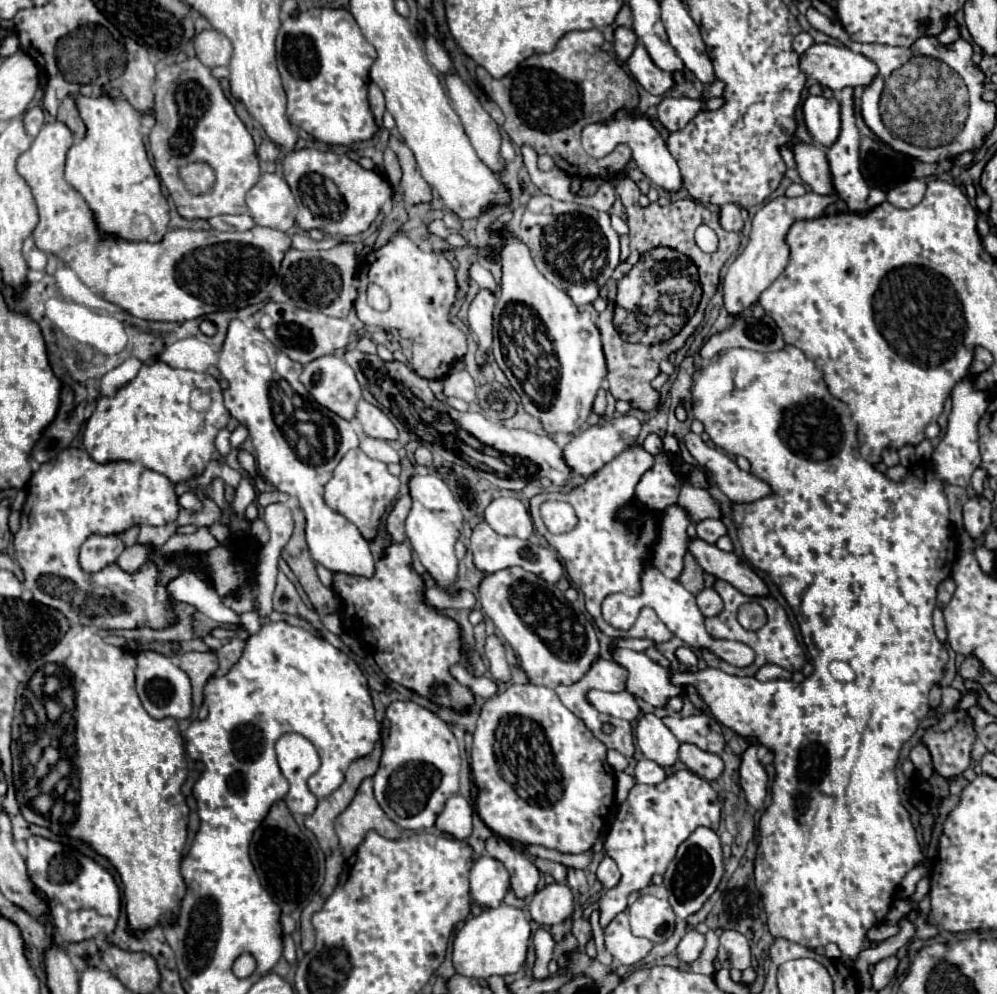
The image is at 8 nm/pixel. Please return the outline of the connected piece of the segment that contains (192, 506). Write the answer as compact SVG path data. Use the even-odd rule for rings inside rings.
M189 490L189 492L183 492L181 496L179 496L179 506L183 508L183 510L189 510L189 512L199 512L201 508L203 508L203 504L201 504L201 500L199 500L199 496L193 492L193 490Z

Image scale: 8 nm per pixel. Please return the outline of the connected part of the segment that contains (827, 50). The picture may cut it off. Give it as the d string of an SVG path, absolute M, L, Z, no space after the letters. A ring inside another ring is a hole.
M813 44L801 56L801 70L831 90L867 86L879 72L875 62L837 44Z

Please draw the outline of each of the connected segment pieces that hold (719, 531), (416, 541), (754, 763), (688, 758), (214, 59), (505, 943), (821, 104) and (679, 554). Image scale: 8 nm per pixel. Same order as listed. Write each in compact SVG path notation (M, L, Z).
M707 518L705 522L697 522L697 536L709 544L715 544L719 536L723 536L727 530L723 526L721 520L713 520L713 518Z
M439 474L413 476L409 478L407 486L409 486L409 496L413 504L405 520L405 534L409 538L409 544L415 556L421 560L427 572L437 580L441 588L447 588L455 582L455 576L457 576L455 542L463 528L463 516L461 516L459 504Z
M751 744L743 756L741 756L741 768L739 768L739 782L741 782L741 788L745 792L745 798L747 802L759 810L763 808L763 802L765 802L765 796L767 796L767 782L769 782L769 776L765 772L765 766L759 762L757 758L757 746Z
M681 744L679 746L679 760L697 776L705 780L715 780L723 772L723 760L717 754L703 752L701 748L693 744Z
M203 30L195 36L197 58L207 66L227 66L231 60L231 42L217 30Z
M507 904L483 910L483 914L469 918L457 932L453 940L453 966L457 974L469 978L517 974L525 964L529 940L531 940L531 928L523 910Z
M809 96L803 102L803 118L813 142L829 148L837 140L841 130L839 110L841 108L835 98L825 100L823 96Z
M669 506L663 512L663 520L657 534L657 544L653 552L653 564L667 576L677 580L683 572L683 556L687 552L687 526L689 514L681 506Z

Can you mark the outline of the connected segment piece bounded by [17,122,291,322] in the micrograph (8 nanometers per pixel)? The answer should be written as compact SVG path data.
M49 122L43 126L43 130L35 136L31 148L27 152L23 152L17 160L17 170L19 174L25 178L25 182L29 184L29 188L33 190L33 196L35 196L35 202L37 202L37 208L39 208L39 224L33 232L33 238L35 238L35 244L39 250L47 252L47 254L53 254L57 256L59 260L63 260L65 266L69 266L77 276L79 280L93 292L97 294L99 298L107 300L107 302L113 302L117 306L121 306L123 310L127 310L131 316L135 318L143 318L143 320L165 320L165 322L183 322L183 320L193 320L193 318L199 318L199 316L205 316L205 314L211 314L211 312L217 312L217 310L237 310L237 308L245 308L245 306L251 306L251 304L259 304L259 302L265 302L277 282L277 272L279 272L279 266L281 266L281 258L285 256L285 252L291 248L291 238L285 234L285 232L279 232L279 230L273 230L273 228L263 228L263 226L255 226L253 230L245 230L245 232L219 232L219 230L187 230L187 228L173 228L169 230L161 242L129 242L125 238L117 238L113 234L101 234L101 230L97 230L97 222L93 222L93 210L89 210L89 206L85 206L85 198L81 198L81 194L77 194L77 190L73 190L73 186L69 186L63 178L63 170L65 170L65 156L67 156L67 150L71 148L73 144L73 134L71 130L63 124L63 122Z

